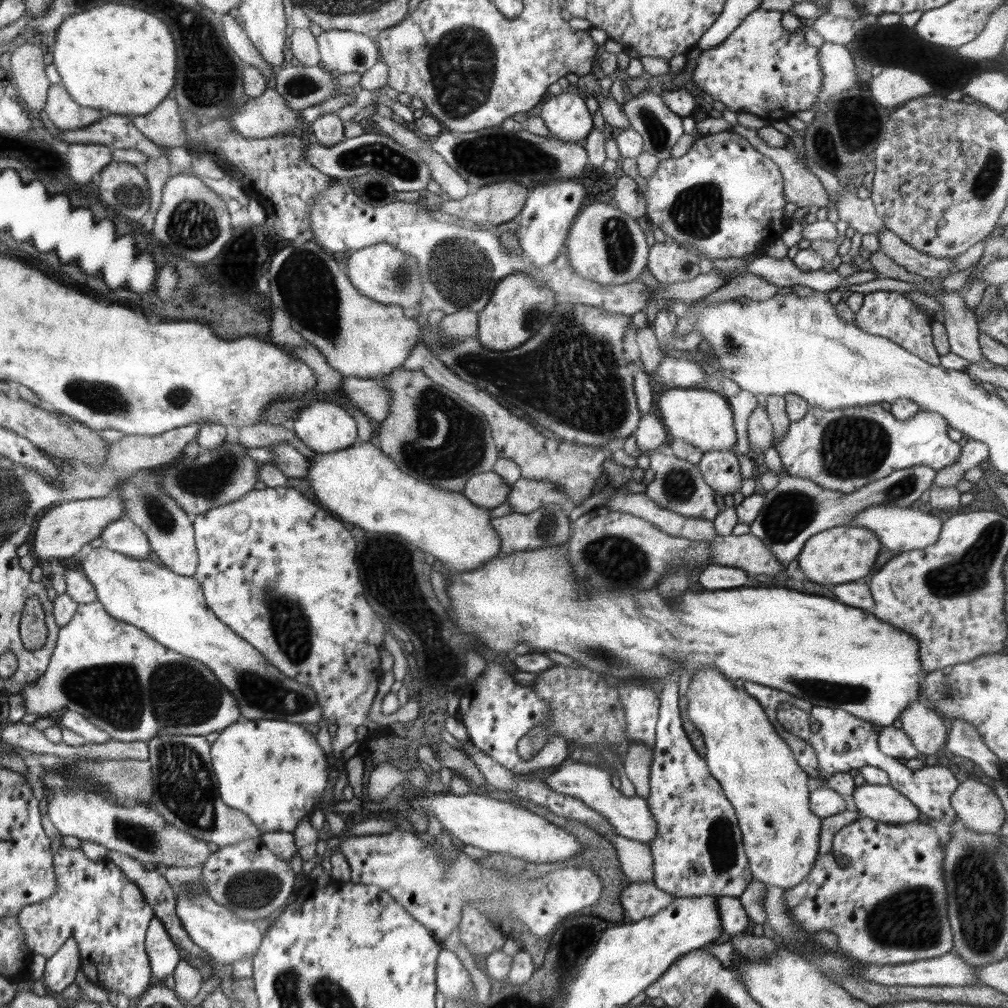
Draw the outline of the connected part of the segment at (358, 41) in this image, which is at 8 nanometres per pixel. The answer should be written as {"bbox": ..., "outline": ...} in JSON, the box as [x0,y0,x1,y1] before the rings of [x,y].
{"bbox":[317,30,381,75],"outline":[[[326,30],[317,37],[321,61],[328,72],[337,70],[341,74],[358,73],[364,75],[376,62],[381,60],[378,46],[368,36],[348,30]]]}

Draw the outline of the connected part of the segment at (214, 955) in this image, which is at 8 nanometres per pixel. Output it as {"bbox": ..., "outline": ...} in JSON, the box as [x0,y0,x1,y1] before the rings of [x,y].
{"bbox":[175,893,263,965],"outline":[[[192,893],[191,895],[176,894],[175,911],[180,918],[184,930],[202,953],[208,953],[216,965],[232,965],[242,959],[252,959],[260,948],[263,934],[257,922],[242,920],[225,906],[214,902],[208,893]]]}

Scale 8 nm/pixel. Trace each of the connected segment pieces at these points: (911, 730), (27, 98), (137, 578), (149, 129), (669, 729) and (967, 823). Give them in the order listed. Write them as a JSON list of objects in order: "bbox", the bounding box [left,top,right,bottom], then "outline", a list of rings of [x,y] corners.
[{"bbox":[899,702,948,754],"outline":[[[911,702],[899,716],[901,729],[910,737],[920,753],[936,754],[946,742],[948,731],[942,716],[922,703]]]},{"bbox":[10,43,51,111],"outline":[[[24,43],[10,56],[10,68],[20,101],[28,109],[41,111],[51,83],[45,74],[44,52],[38,45]]]},{"bbox":[79,544,323,725],"outline":[[[104,544],[79,559],[82,572],[96,589],[97,600],[110,616],[140,628],[162,646],[207,666],[236,698],[242,720],[267,718],[300,725],[320,722],[323,710],[316,692],[282,674],[259,650],[224,625],[207,605],[194,577],[176,574],[150,559],[136,560],[113,552]]]},{"bbox":[131,98,187,147],"outline":[[[165,98],[152,112],[144,116],[131,116],[133,125],[148,140],[158,146],[182,147],[187,134],[182,127],[182,112],[172,98]]]},{"bbox":[647,668,754,897],"outline":[[[673,668],[667,680],[663,680],[665,685],[659,696],[659,719],[652,748],[647,803],[657,824],[656,836],[649,842],[653,856],[653,883],[660,890],[665,890],[675,897],[685,895],[740,897],[754,878],[743,847],[735,808],[726,798],[720,783],[709,772],[706,759],[694,750],[684,730],[679,713],[679,676],[680,670]]]},{"bbox":[951,778,1004,834],"outline":[[[977,778],[957,785],[951,805],[964,826],[980,834],[998,834],[1004,824],[1004,808],[994,788]]]}]

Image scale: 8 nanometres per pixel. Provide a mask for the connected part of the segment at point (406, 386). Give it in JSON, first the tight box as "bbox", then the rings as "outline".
{"bbox":[378,367,499,492],"outline":[[[398,367],[384,379],[391,390],[390,408],[380,425],[378,444],[404,474],[440,490],[462,492],[471,476],[493,470],[499,450],[489,422],[475,406],[419,370]]]}

